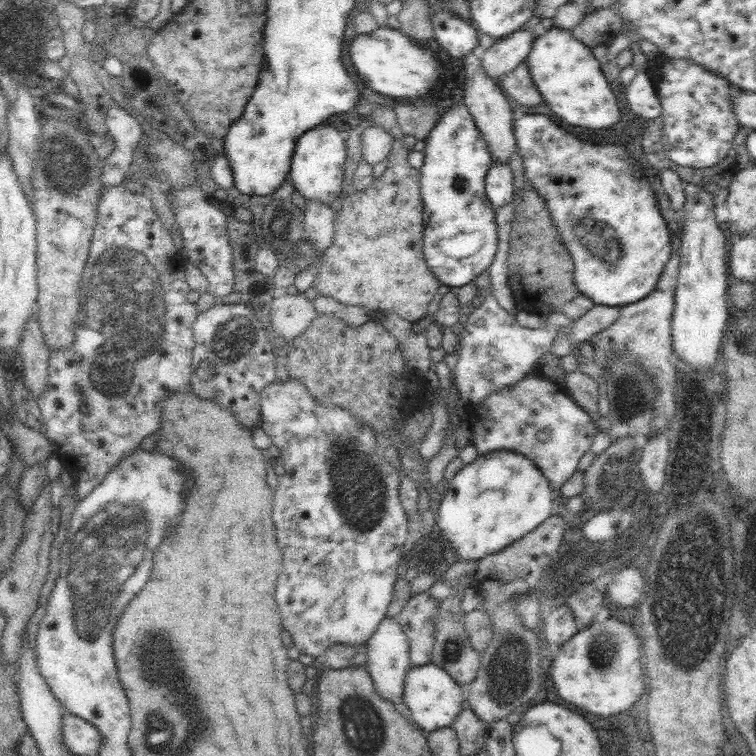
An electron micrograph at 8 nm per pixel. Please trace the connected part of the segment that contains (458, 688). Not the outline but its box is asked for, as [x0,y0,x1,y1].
[403,662,467,735]

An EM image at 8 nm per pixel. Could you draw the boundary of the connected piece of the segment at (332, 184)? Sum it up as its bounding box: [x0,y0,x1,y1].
[289,124,347,203]

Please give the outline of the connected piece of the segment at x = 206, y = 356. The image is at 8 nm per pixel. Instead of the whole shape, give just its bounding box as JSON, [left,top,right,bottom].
[190,301,279,431]

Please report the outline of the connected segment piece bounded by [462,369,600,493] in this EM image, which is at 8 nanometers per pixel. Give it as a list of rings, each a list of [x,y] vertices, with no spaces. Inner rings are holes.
[[[535,369],[513,385],[500,388],[476,404],[466,405],[462,413],[470,422],[472,442],[479,455],[504,449],[527,456],[558,493],[577,471],[580,458],[590,451],[592,439],[600,430],[587,410]]]

